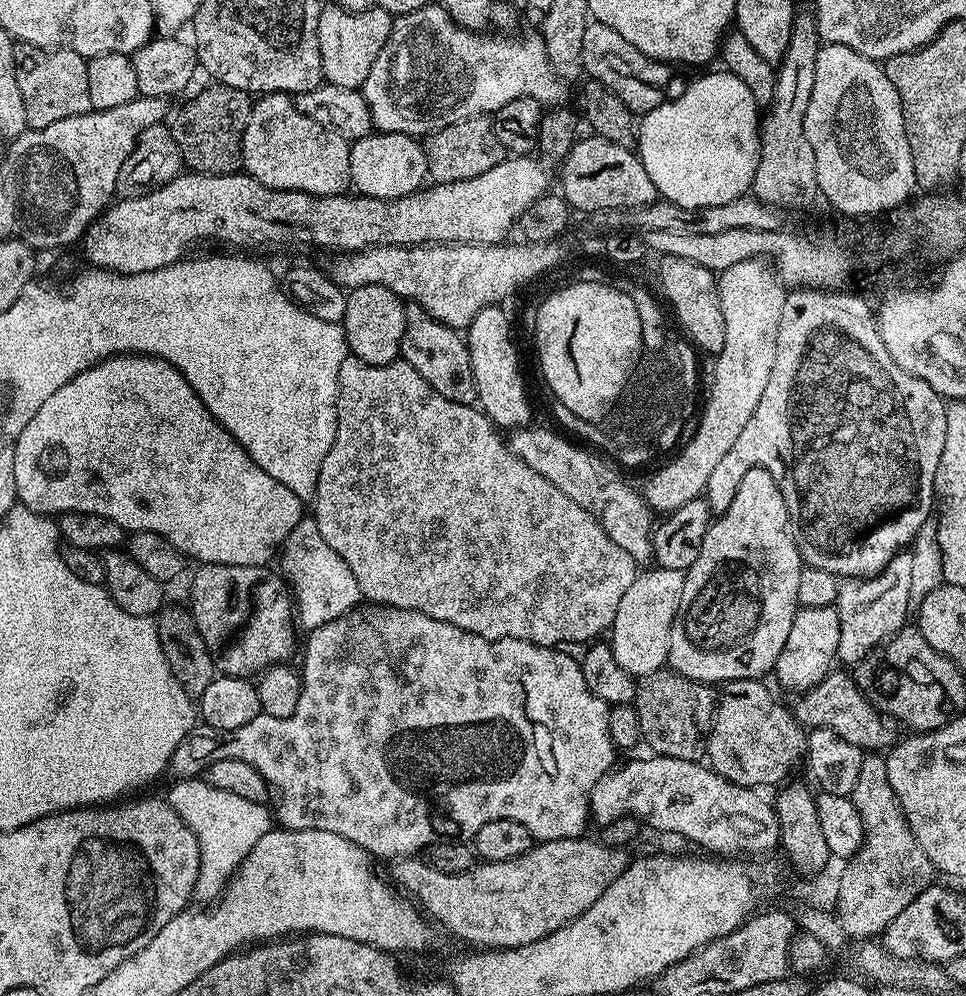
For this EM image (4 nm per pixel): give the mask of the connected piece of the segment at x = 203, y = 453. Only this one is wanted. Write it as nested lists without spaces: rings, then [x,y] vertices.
[[[117,354],[99,364],[79,372],[66,386],[54,390],[42,406],[38,406],[38,414],[26,422],[22,434],[17,438],[14,448],[14,486],[17,501],[23,507],[34,510],[49,518],[59,517],[62,512],[85,512],[86,514],[102,514],[102,518],[110,518],[118,522],[129,533],[153,532],[166,542],[170,542],[185,557],[193,556],[200,564],[225,564],[226,566],[258,566],[271,565],[277,559],[284,544],[284,539],[294,530],[294,526],[306,516],[305,501],[290,490],[290,486],[282,486],[278,478],[270,478],[262,466],[258,466],[246,454],[246,450],[223,428],[206,410],[202,398],[190,386],[190,382],[173,364],[160,360],[157,356],[142,356],[139,354]]]

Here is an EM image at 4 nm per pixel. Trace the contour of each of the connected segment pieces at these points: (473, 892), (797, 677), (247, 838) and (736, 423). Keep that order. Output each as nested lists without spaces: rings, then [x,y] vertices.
[[[588,839],[536,842],[529,852],[518,858],[493,864],[477,862],[462,874],[442,874],[442,870],[434,870],[434,866],[430,866],[424,858],[400,858],[391,865],[390,880],[401,893],[415,901],[433,925],[441,924],[450,935],[465,940],[468,946],[479,946],[484,950],[517,948],[538,942],[581,916],[587,908],[594,906],[594,902],[598,902],[606,886],[610,886],[610,882],[614,882],[614,878],[621,876],[628,867],[630,856],[624,848],[611,848],[599,839]]]
[[[828,605],[800,608],[790,626],[786,646],[782,646],[782,654],[778,654],[774,677],[776,676],[777,682],[782,687],[794,692],[793,694],[808,692],[816,684],[822,682],[824,676],[833,671],[837,663],[837,650],[838,610],[836,607]]]
[[[180,778],[175,783],[166,793],[166,799],[170,807],[190,826],[200,847],[200,869],[194,896],[197,901],[211,902],[235,876],[237,867],[243,862],[244,855],[252,849],[254,842],[262,838],[262,834],[272,831],[274,816],[271,811],[264,812],[264,804],[240,800],[238,794],[230,794],[230,790],[218,790],[203,778]]]
[[[764,258],[734,262],[734,266],[719,273],[718,283],[722,314],[726,318],[726,342],[714,356],[716,365],[712,368],[708,397],[705,400],[703,397],[696,429],[695,424],[691,429],[692,437],[690,432],[679,451],[671,457],[673,460],[662,465],[642,488],[649,501],[668,500],[669,509],[681,508],[686,502],[697,499],[703,493],[700,491],[711,482],[716,467],[731,454],[735,444],[741,443],[742,430],[746,422],[750,422],[754,410],[758,410],[766,382],[770,382],[770,370],[774,370],[778,322],[786,295],[785,285],[775,267]]]

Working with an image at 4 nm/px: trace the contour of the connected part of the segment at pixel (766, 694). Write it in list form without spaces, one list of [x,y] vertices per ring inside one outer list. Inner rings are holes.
[[[763,679],[729,680],[723,685],[716,705],[706,760],[712,771],[735,784],[743,780],[748,786],[779,785],[804,760],[808,741],[805,729],[787,707],[784,709],[776,701],[775,694],[764,683]],[[740,764],[744,764],[744,777],[740,777]]]

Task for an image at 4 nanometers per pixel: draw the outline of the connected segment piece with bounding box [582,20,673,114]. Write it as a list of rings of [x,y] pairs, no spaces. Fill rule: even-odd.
[[[592,20],[586,26],[586,35],[582,38],[582,62],[584,72],[591,79],[598,80],[613,90],[634,114],[643,114],[654,110],[666,99],[664,91],[672,80],[673,69],[663,60],[655,60],[638,50],[618,30],[602,22]]]

